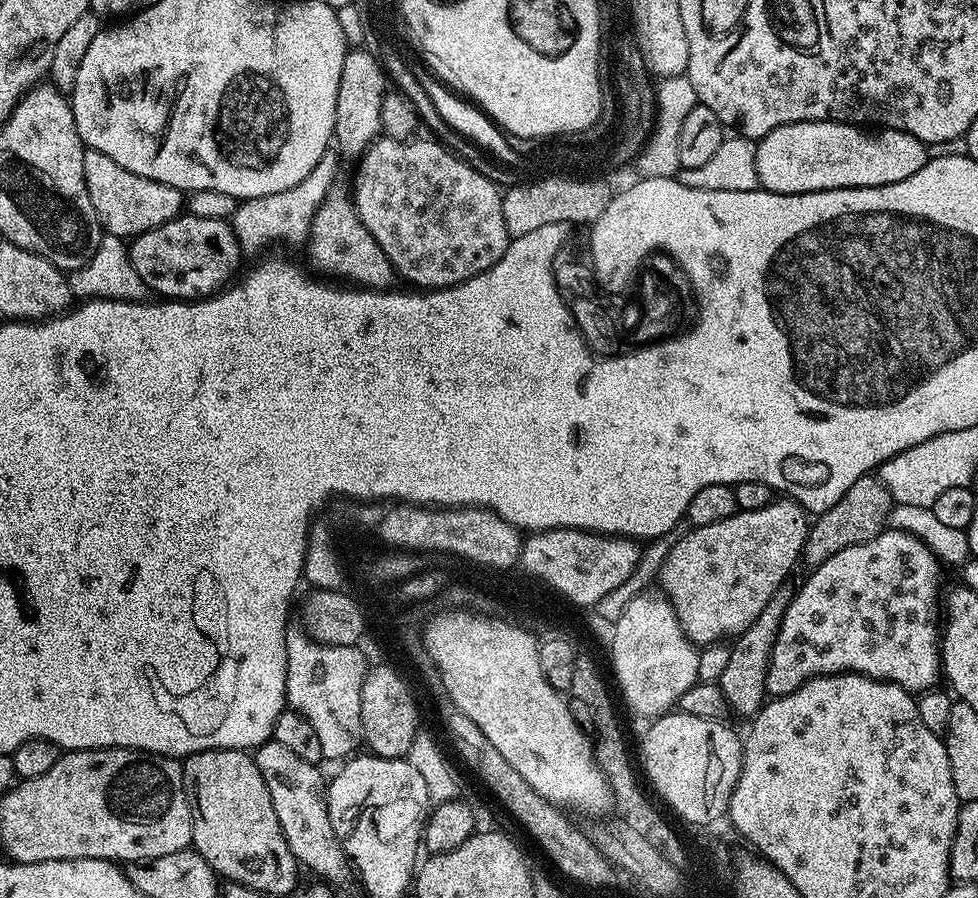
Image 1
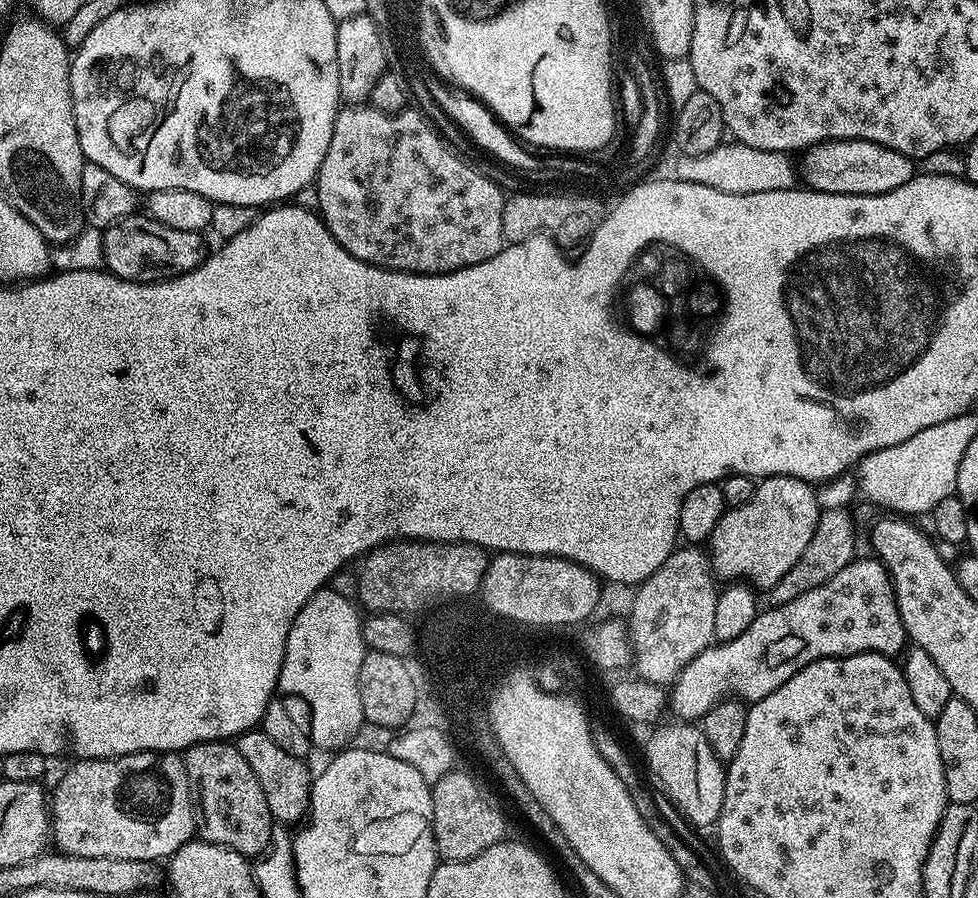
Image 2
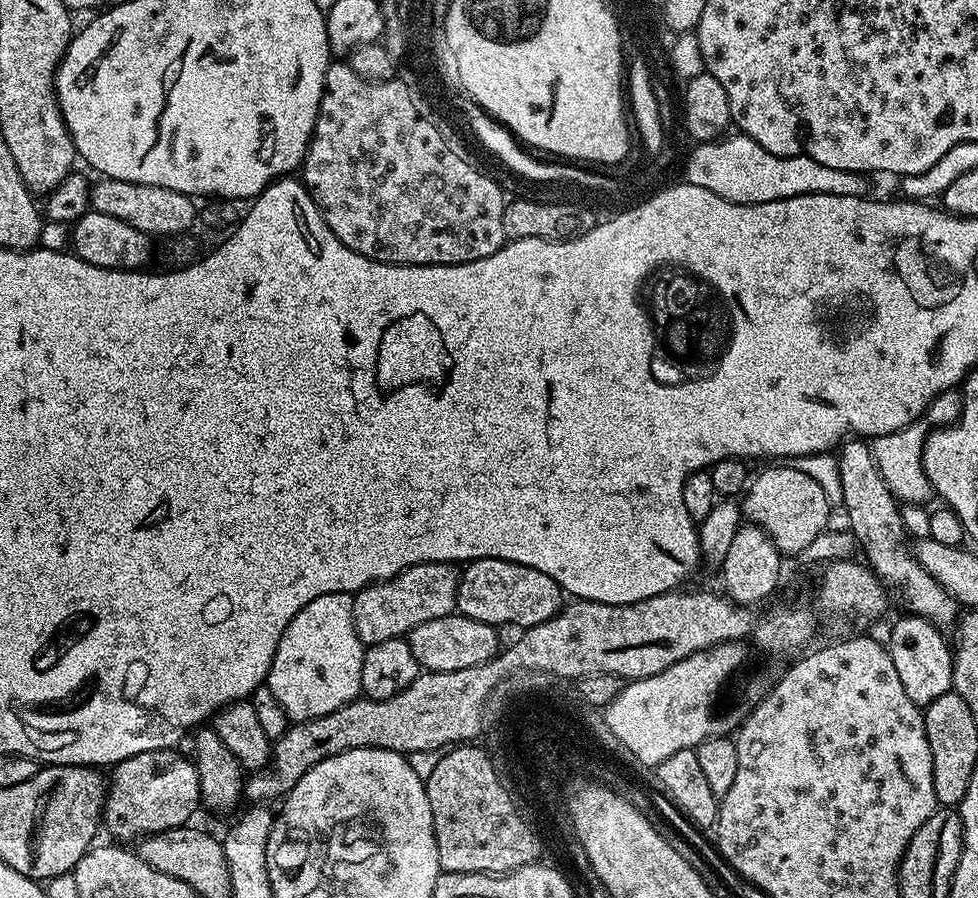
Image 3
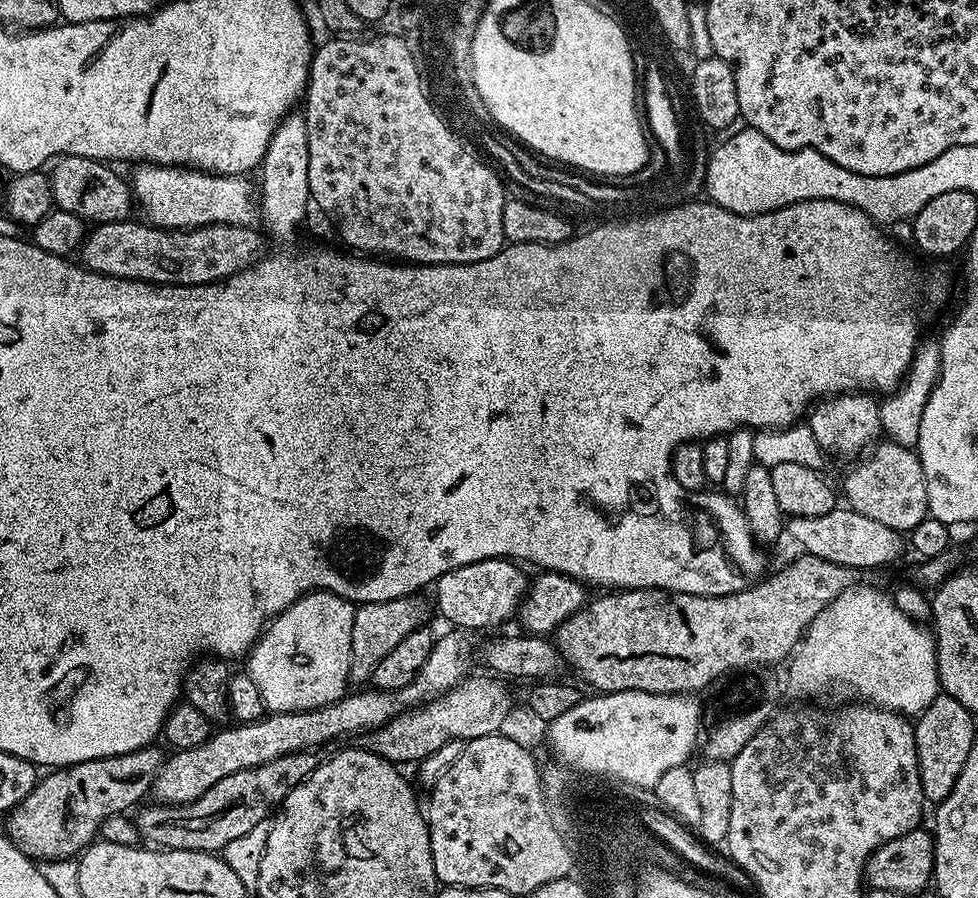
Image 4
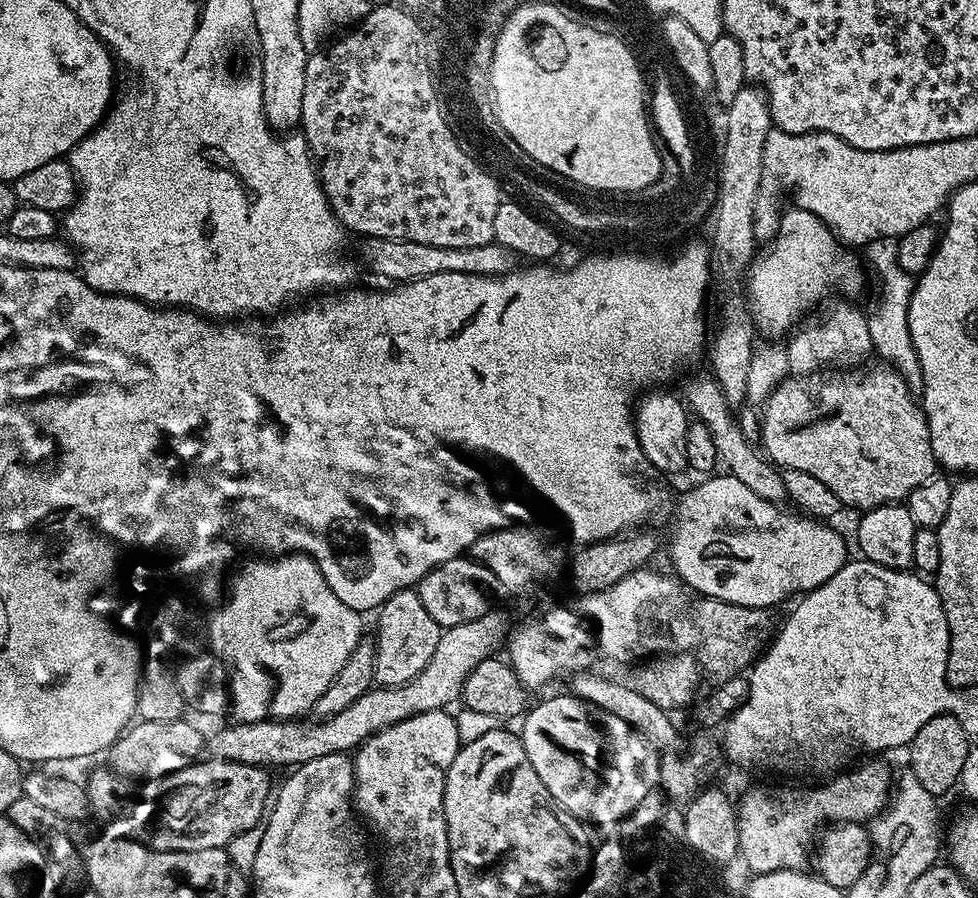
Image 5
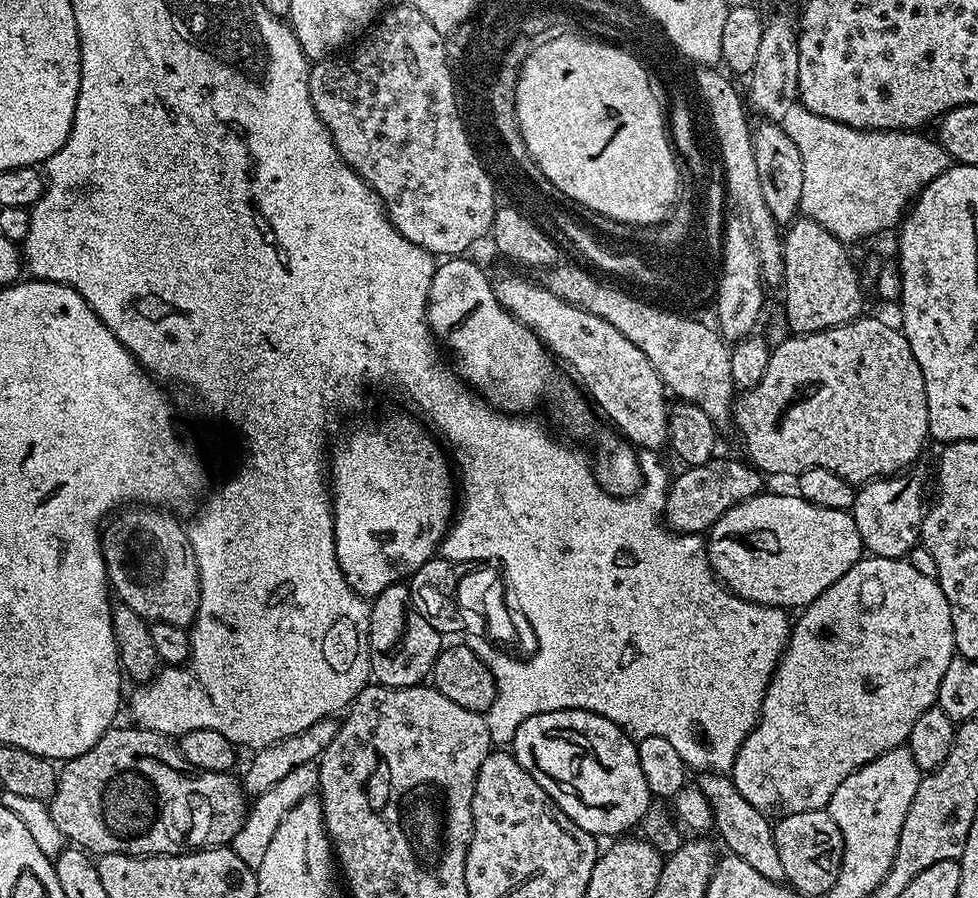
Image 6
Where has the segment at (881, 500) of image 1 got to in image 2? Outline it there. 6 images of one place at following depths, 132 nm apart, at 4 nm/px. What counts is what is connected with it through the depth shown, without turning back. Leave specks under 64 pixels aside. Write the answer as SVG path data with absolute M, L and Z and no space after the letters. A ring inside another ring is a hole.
M846 508L822 510L818 525L815 526L814 535L810 543L802 552L798 562L790 566L790 570L782 576L781 581L770 590L771 600L775 605L793 601L803 593L808 593L820 585L824 585L855 559L856 553L856 530L850 513Z

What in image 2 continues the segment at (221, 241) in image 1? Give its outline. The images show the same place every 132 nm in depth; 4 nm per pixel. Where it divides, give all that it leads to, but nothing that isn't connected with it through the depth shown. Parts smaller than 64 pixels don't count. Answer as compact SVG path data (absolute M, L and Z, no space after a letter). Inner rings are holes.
M147 214L123 216L115 224L103 229L104 268L123 280L139 280L145 284L151 280L167 280L170 276L181 276L194 270L206 255L204 236L190 230L174 230L174 226L162 226L162 222L151 220Z

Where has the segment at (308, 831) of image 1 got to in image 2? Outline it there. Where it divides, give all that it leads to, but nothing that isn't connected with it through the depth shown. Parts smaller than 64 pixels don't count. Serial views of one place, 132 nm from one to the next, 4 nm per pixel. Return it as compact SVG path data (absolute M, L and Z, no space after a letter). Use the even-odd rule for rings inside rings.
M263 730L243 732L235 737L234 743L238 754L246 758L250 770L254 770L254 778L258 778L258 786L262 786L262 794L266 794L266 806L270 810L273 821L284 826L299 825L308 815L308 803L312 793L313 773L308 773L305 761L294 754L286 754L282 746L278 746Z

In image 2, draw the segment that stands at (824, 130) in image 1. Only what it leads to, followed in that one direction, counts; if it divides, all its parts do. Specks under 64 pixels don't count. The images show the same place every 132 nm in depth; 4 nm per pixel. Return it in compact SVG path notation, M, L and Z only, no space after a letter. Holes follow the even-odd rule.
M828 140L803 153L802 180L813 192L837 192L851 196L882 194L910 182L917 175L913 157L898 154L869 140Z

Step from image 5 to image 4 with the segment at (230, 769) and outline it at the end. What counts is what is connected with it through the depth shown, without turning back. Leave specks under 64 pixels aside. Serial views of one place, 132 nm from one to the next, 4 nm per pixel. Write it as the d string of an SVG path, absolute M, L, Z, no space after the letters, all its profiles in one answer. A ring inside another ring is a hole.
M312 750L295 752L274 758L274 762L243 768L222 778L222 782L214 782L214 786L210 786L202 798L189 804L152 802L149 808L141 807L135 813L136 829L149 845L164 850L177 848L191 852L223 853L226 842L242 838L242 834L261 827L273 815L274 809L287 798L288 791L302 783L316 769L316 756L317 753Z

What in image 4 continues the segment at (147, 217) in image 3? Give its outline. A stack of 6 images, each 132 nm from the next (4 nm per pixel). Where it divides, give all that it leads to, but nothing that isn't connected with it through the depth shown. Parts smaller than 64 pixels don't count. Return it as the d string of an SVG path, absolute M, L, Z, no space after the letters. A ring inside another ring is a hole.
M62 156L51 168L52 198L59 211L69 212L85 222L96 224L127 220L133 215L134 197L131 183L125 177L123 180L112 169L115 167L109 166L105 161L91 160L85 156Z

